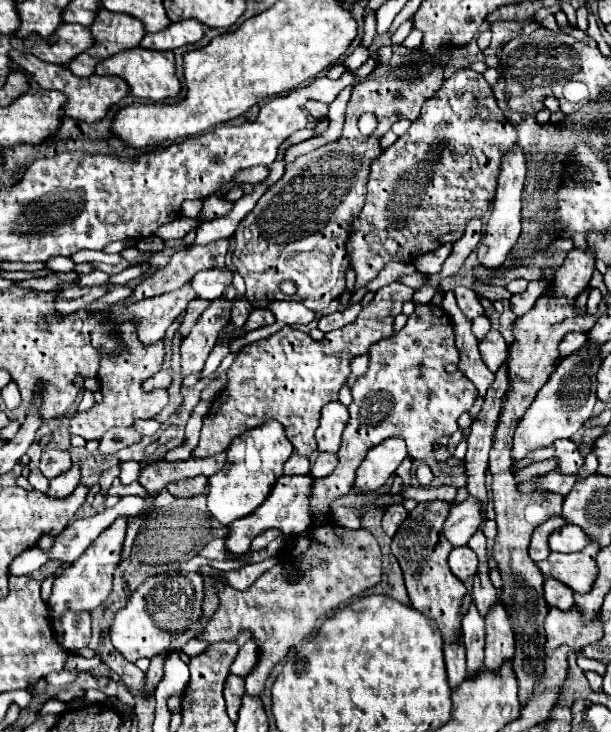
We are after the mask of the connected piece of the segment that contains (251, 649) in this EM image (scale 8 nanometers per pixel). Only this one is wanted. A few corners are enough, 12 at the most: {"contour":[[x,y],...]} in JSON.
{"contour":[[256,645],[240,647],[230,673],[246,677],[256,665]]}

